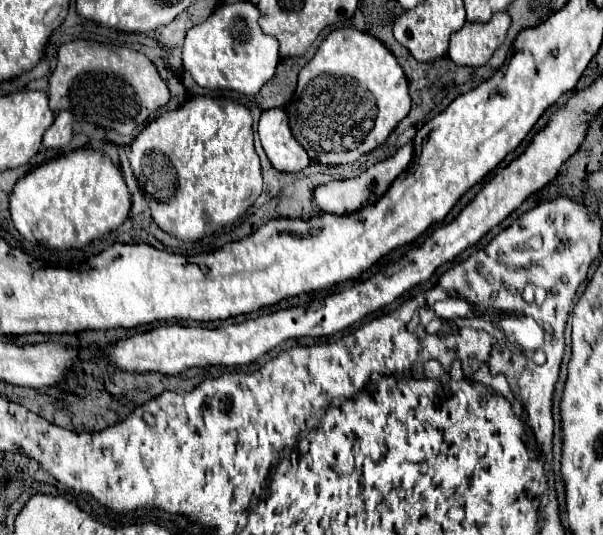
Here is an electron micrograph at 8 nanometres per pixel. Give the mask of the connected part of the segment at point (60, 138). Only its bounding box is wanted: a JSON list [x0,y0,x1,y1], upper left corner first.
[44,110,74,148]

